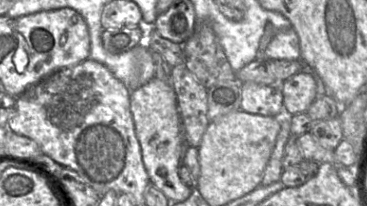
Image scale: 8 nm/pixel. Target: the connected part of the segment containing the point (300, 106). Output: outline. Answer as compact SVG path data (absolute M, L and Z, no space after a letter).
M300 71L282 83L283 108L287 116L306 113L317 98L317 87L313 76Z

